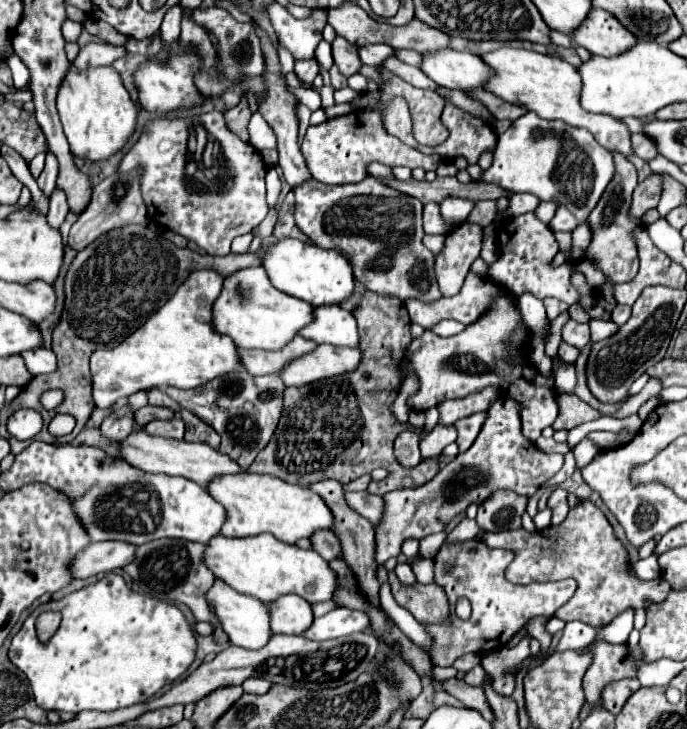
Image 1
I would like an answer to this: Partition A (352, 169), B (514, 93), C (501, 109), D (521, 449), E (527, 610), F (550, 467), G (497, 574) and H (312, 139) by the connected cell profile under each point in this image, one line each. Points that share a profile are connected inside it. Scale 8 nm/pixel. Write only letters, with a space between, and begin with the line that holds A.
A H
B
C
D F
E G

